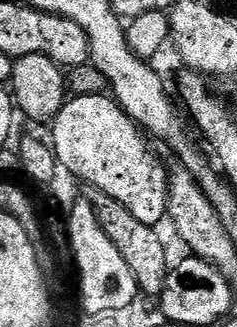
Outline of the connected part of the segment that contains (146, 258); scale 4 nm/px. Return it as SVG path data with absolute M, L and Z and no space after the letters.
M87 187L85 198L91 202L93 213L97 213L97 221L101 229L105 229L109 241L117 245L117 253L121 253L129 269L133 269L133 277L137 281L140 292L152 297L162 296L169 262L167 263L167 247L163 244L162 237L158 235L160 232L154 227L145 225L145 221L137 221L137 217L133 217L133 213L129 213L129 209L121 205L121 201L109 197L109 193L103 193L101 189Z

